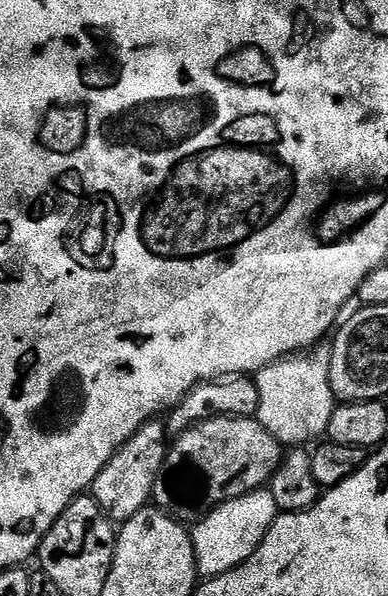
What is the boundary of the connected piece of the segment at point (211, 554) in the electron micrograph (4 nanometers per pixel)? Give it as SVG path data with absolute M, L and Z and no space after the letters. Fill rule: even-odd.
M264 487L221 503L212 513L194 522L190 535L195 548L195 568L198 576L203 579L220 577L236 569L238 565L245 565L253 551L261 547L269 527L273 527L279 514L270 488Z

